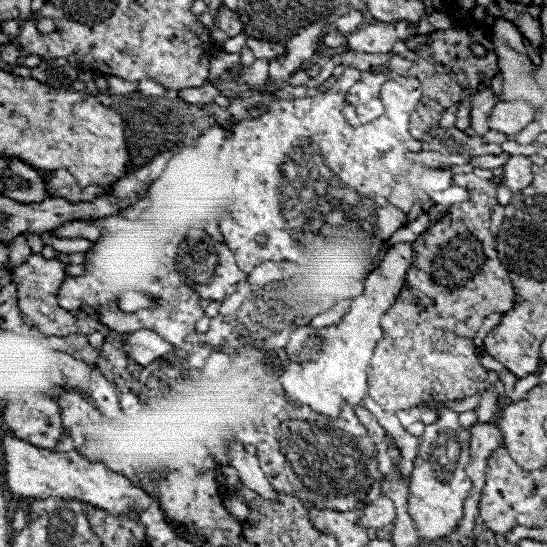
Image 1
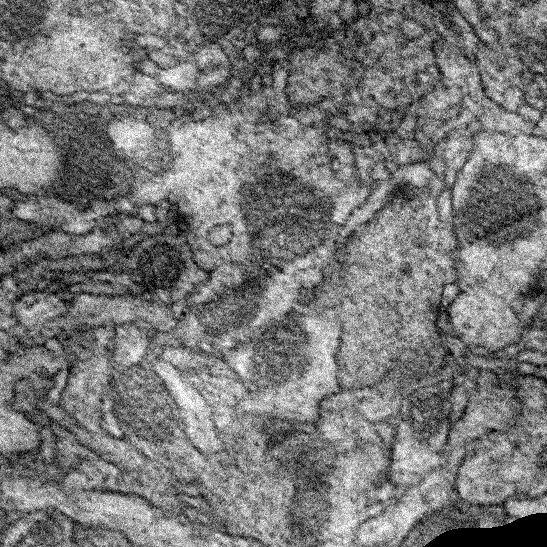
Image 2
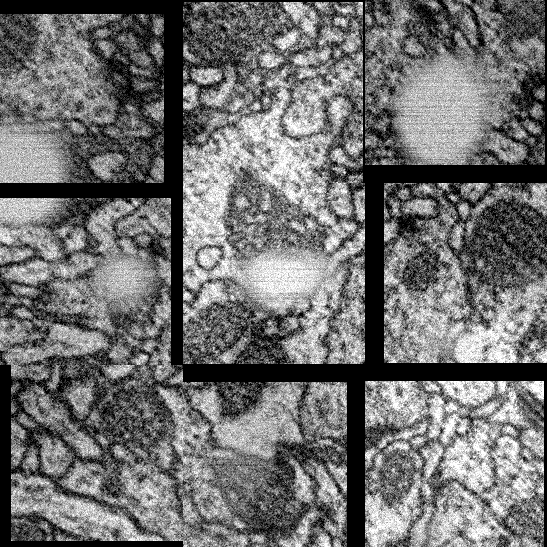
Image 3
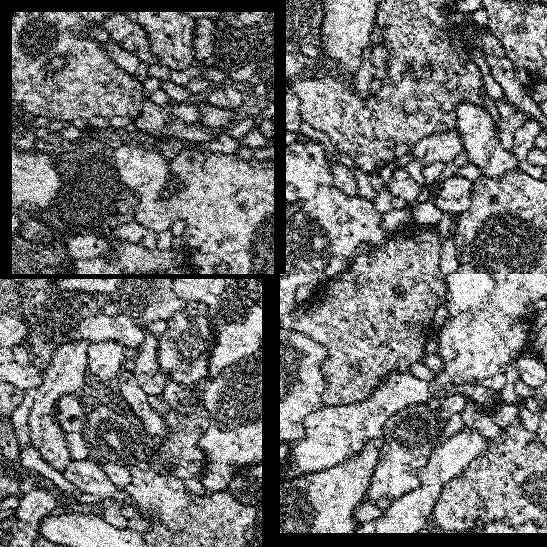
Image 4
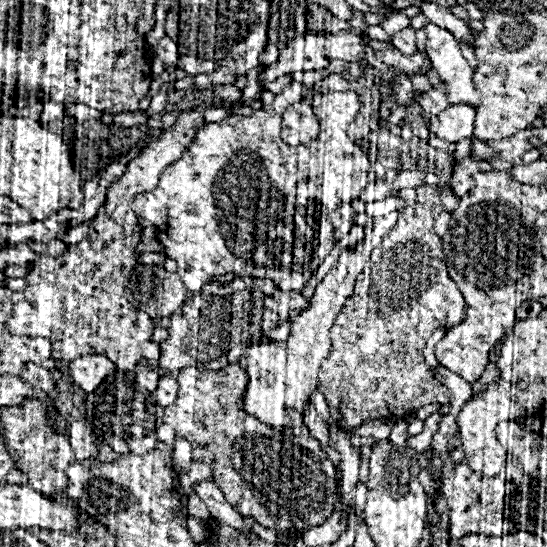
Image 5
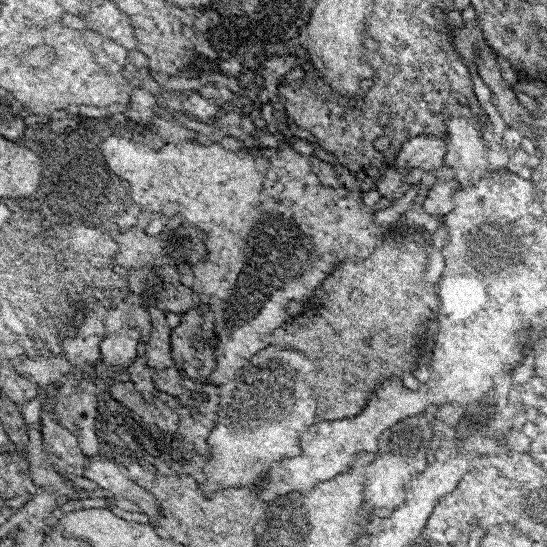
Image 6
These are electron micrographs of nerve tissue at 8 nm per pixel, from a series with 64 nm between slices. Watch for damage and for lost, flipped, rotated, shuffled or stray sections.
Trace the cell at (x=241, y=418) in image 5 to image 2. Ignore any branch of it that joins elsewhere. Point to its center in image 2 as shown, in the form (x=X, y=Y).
(x=257, y=443)

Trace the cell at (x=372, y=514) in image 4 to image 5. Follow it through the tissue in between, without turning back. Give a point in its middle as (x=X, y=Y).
(x=330, y=532)

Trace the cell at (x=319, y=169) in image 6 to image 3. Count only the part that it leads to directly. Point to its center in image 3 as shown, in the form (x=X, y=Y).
(x=340, y=197)

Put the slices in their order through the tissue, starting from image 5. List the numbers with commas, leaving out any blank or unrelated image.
5, 1, 3, 2, 4, 6

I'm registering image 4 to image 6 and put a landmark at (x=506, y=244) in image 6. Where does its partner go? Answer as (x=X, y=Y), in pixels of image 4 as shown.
(x=518, y=244)

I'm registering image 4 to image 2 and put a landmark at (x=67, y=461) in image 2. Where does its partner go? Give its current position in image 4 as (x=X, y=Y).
(x=30, y=478)

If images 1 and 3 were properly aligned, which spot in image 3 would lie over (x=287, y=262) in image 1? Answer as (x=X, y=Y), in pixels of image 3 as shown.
(x=233, y=280)

